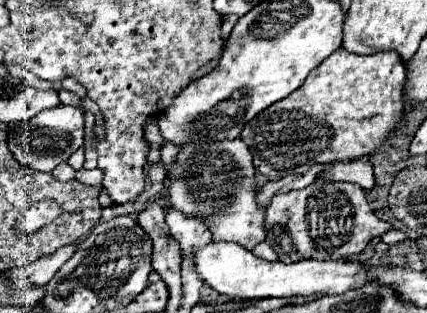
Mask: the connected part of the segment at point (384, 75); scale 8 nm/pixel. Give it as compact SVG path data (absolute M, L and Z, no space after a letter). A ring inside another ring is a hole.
M337 49L321 65L317 65L305 83L285 97L285 101L277 101L277 105L271 105L265 113L259 113L253 121L249 121L249 125L241 131L241 139L253 153L257 173L271 181L277 181L289 173L305 173L313 165L375 155L401 121L401 89L405 89L405 61L395 51L355 55L345 49Z

